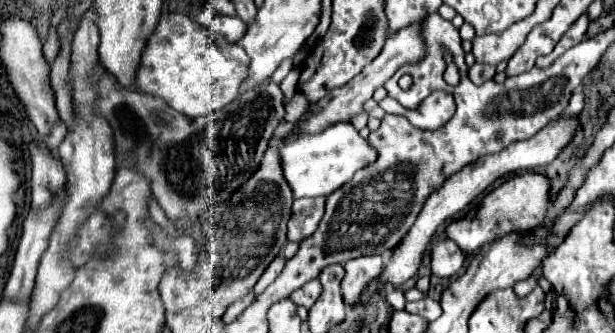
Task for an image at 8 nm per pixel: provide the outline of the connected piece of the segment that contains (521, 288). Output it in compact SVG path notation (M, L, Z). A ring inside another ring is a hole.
M541 265L531 273L531 277L529 279L525 279L525 281L521 281L521 283L517 283L515 287L513 287L513 291L517 293L517 297L525 297L525 295L529 295L535 287L539 287L539 279L541 279Z

